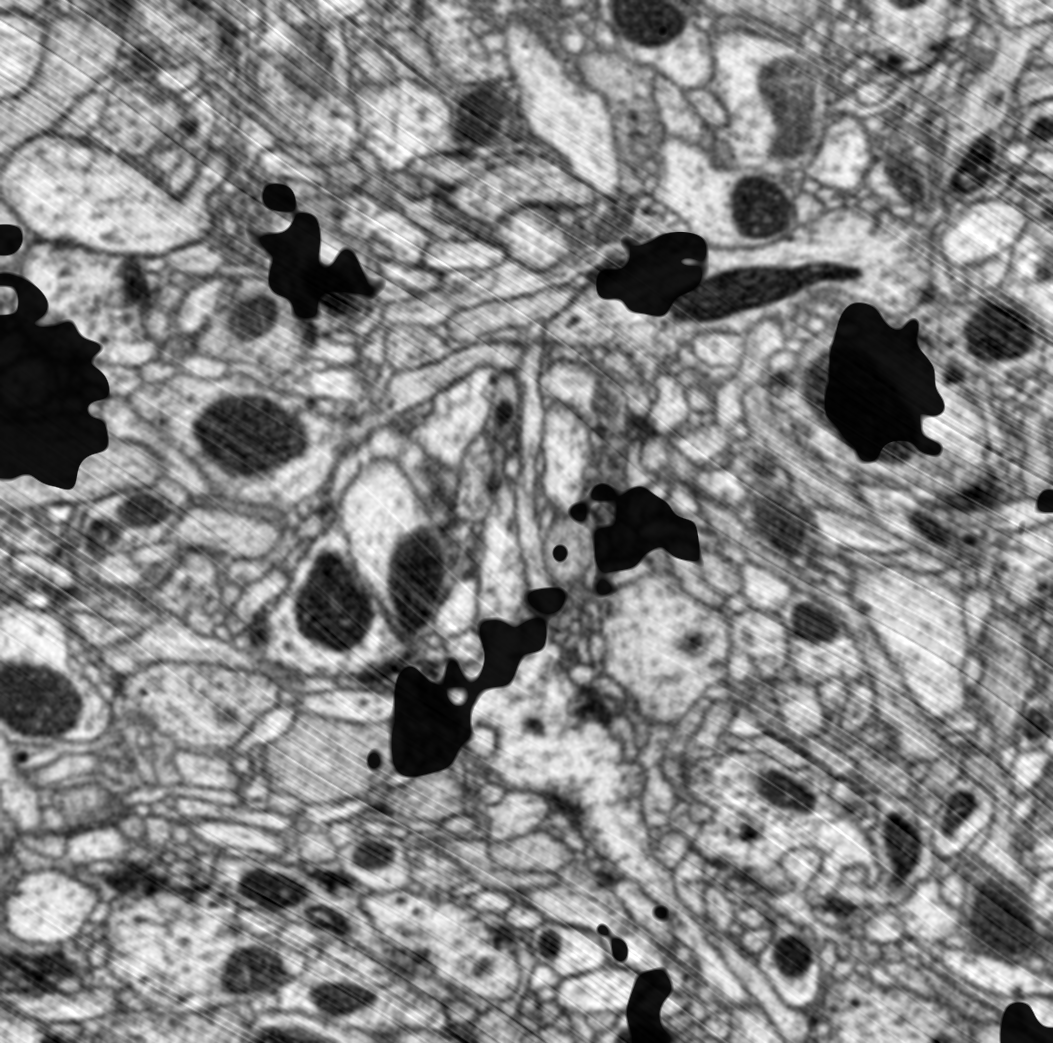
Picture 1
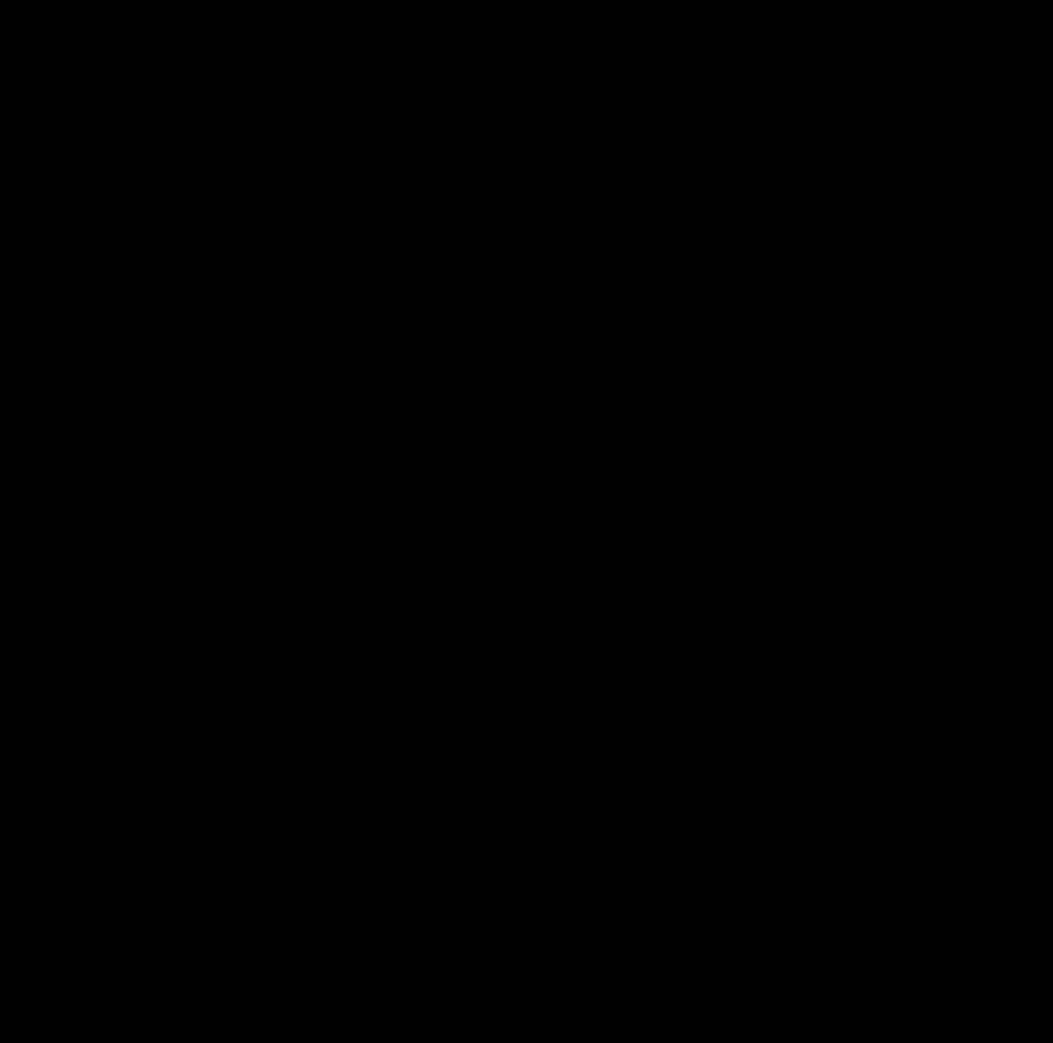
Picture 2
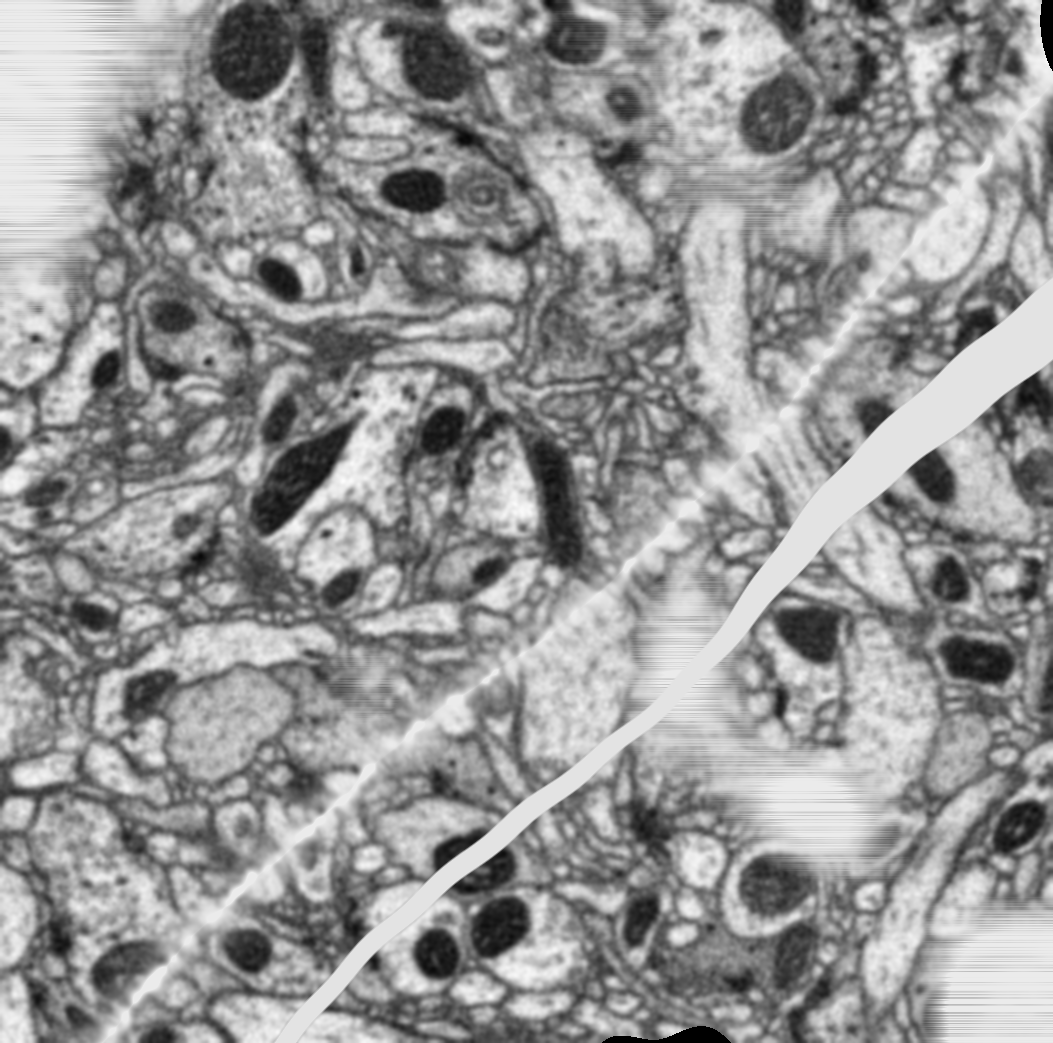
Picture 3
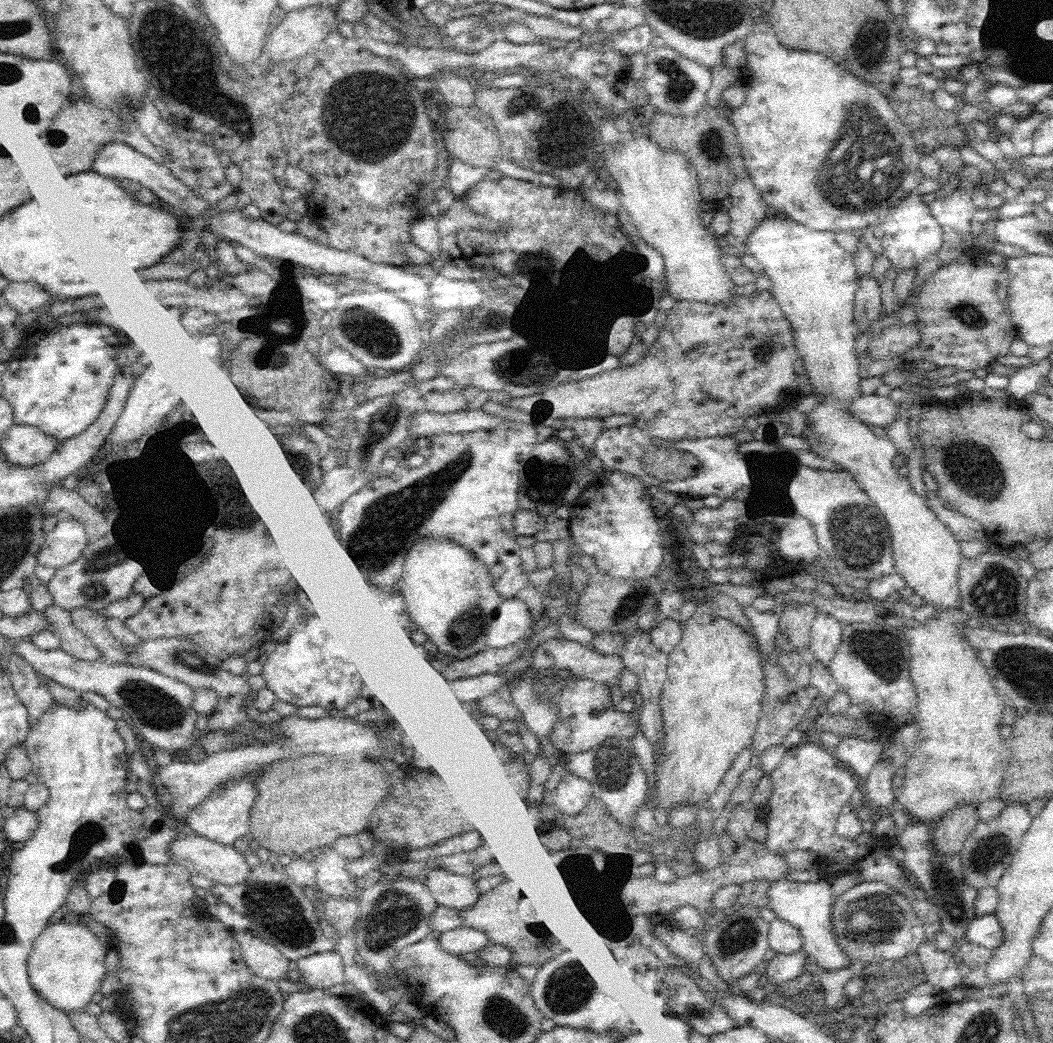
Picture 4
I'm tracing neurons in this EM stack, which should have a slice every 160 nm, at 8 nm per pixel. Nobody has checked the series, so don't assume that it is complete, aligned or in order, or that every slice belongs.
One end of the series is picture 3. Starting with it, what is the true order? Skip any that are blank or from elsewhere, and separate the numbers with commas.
3, 4, 1

